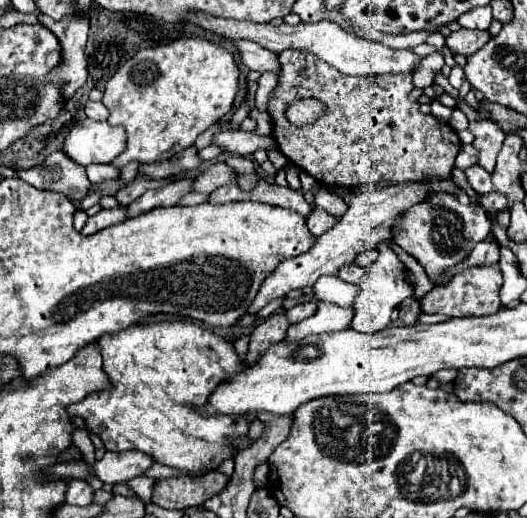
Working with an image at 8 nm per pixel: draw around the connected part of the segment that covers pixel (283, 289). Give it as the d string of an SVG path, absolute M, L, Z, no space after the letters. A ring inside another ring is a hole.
M427 181L395 183L395 185L389 185L385 189L377 189L377 191L369 191L369 193L345 189L345 201L347 201L349 209L341 217L341 221L335 227L331 227L327 233L317 237L315 245L307 253L285 259L281 263L281 267L277 267L277 271L273 271L273 275L269 275L269 279L265 279L265 283L261 285L261 291L257 293L257 299L253 299L247 313L255 315L269 301L283 299L293 289L313 287L315 281L319 277L323 277L323 275L337 275L339 269L343 265L353 263L359 253L375 249L381 241L391 239L393 237L393 227L397 225L397 219L401 219L401 215L405 211L409 211L415 203L421 203L421 201L425 201L427 197L431 197L435 193L437 191L427 187Z

